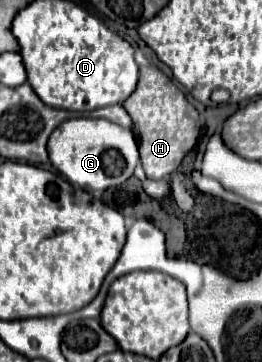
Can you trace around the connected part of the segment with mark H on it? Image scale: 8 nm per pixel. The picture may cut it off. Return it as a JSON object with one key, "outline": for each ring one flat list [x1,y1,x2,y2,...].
{"outline":[[143,66,139,72,139,82,135,92,125,100,125,110,129,112,132,120,132,131,136,137,139,148,140,162,147,174,147,178,151,180,161,180,165,176,169,176,171,172,177,170,177,166,181,164,181,160,187,156,187,152,197,144,199,132,201,132,201,124,199,124,199,114,197,110,187,102,185,94,181,90,177,90,177,86,155,66]]}

